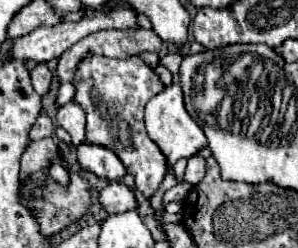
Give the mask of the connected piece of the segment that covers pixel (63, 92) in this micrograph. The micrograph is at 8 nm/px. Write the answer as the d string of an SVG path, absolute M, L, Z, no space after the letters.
M62 83L58 89L58 97L56 97L56 105L62 107L66 103L70 103L74 97L74 85L72 83Z

